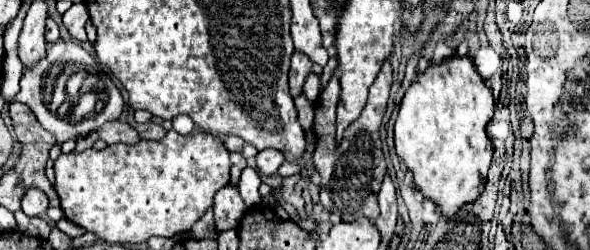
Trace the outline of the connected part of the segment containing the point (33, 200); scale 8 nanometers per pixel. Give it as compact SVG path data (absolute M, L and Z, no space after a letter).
M29 189L29 193L25 193L23 205L21 205L21 209L23 209L25 215L39 217L39 215L45 213L47 207L49 207L49 199L39 189Z

